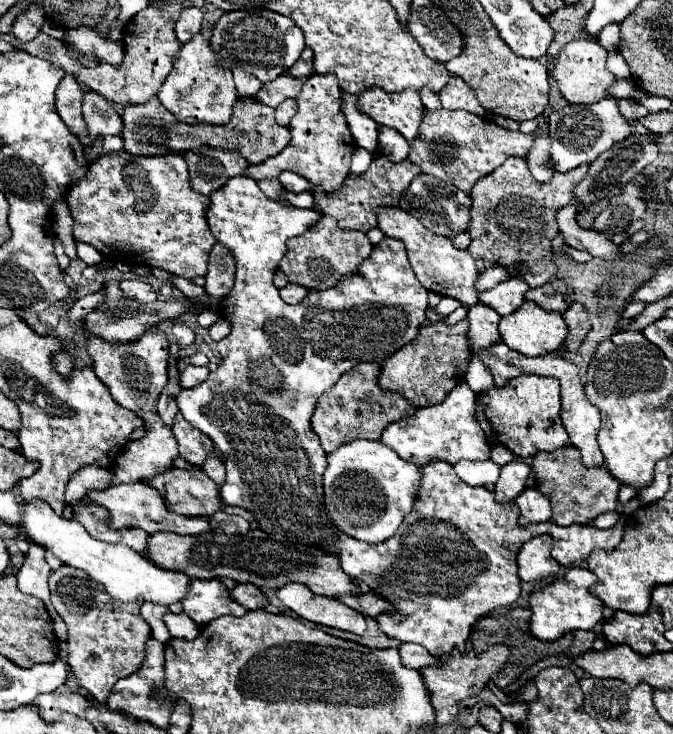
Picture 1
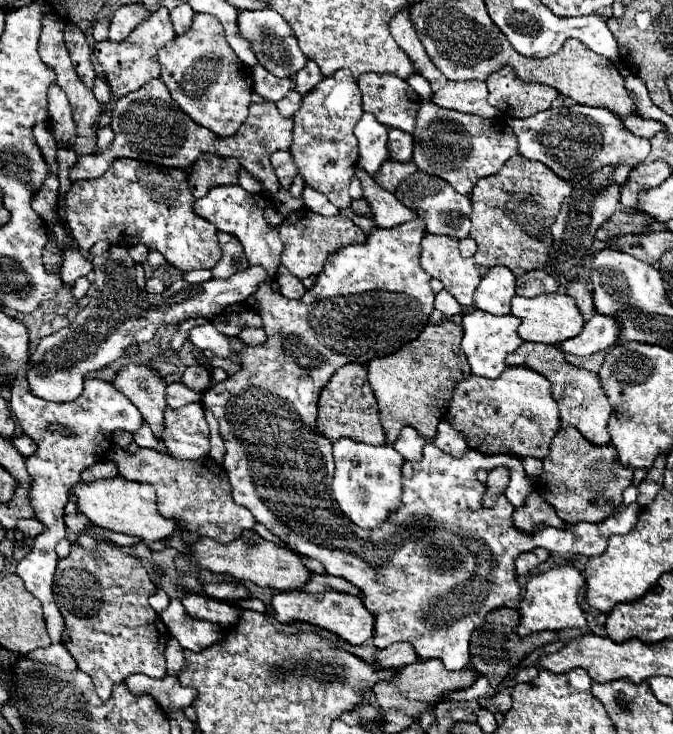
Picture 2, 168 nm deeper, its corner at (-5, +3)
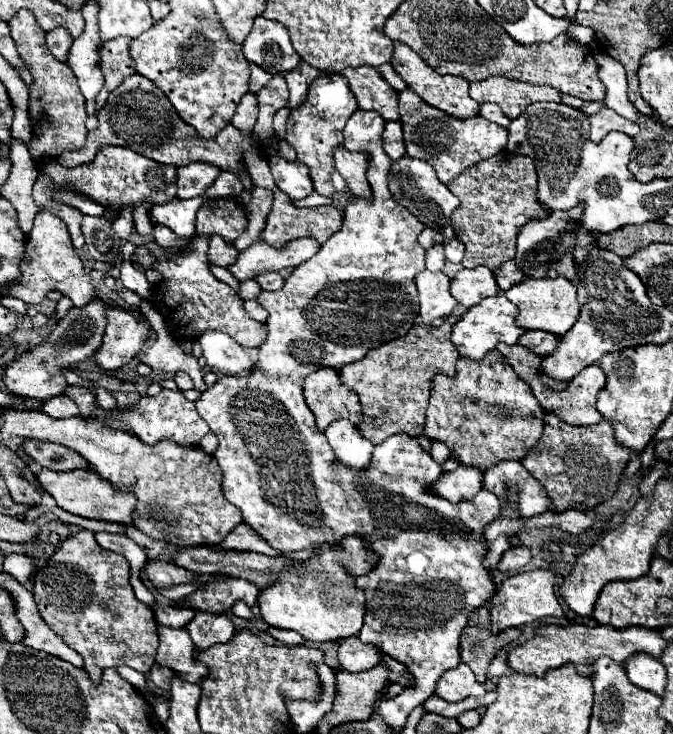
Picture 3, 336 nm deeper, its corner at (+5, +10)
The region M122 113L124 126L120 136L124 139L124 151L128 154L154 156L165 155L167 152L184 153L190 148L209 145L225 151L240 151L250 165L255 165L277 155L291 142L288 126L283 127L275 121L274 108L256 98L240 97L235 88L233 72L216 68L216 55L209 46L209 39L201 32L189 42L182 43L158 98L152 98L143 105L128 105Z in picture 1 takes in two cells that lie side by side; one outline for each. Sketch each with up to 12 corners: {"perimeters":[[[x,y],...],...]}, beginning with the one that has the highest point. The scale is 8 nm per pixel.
{"perimeters":[[[209,39],[182,43],[158,99],[177,121],[222,125],[240,96]],[[158,98],[128,105],[128,154],[184,153],[209,145],[250,165],[291,142],[274,108],[237,99],[222,125],[177,121]]]}

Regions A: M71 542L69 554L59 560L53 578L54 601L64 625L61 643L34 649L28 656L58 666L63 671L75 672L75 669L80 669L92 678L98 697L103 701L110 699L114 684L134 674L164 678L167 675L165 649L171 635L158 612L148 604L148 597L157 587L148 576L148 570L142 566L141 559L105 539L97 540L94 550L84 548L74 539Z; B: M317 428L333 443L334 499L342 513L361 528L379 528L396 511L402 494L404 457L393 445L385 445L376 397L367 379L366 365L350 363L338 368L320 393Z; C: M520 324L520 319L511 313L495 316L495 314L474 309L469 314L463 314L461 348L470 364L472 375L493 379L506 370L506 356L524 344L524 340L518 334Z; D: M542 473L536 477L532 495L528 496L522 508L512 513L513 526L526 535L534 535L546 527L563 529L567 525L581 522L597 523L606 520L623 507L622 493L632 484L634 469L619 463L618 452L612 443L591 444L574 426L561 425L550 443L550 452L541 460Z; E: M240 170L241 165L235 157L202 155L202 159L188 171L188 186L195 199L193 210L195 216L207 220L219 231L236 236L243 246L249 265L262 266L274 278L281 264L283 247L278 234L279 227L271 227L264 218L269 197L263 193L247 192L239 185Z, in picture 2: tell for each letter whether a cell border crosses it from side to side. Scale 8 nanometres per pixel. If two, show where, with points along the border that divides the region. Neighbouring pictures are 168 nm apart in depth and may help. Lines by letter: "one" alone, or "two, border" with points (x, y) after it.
A: two, border (61, 642), (70, 655), (78, 668)
B: two, border (333, 443), (341, 437), (349, 437), (372, 445), (384, 444)
C: one
D: two, border (535, 492), (552, 508), (567, 524)
E: two, border (238, 185), (217, 185), (201, 197), (195, 199)

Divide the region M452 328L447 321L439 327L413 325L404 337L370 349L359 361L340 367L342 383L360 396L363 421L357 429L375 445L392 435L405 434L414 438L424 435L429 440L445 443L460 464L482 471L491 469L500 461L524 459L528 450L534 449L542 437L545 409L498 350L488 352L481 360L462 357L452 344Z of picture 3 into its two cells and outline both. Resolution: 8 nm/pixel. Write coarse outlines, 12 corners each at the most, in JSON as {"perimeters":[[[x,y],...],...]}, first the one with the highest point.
{"perimeters":[[[413,325],[340,367],[372,444],[424,434],[453,325]],[[494,349],[434,376],[423,435],[487,471],[545,414]]]}

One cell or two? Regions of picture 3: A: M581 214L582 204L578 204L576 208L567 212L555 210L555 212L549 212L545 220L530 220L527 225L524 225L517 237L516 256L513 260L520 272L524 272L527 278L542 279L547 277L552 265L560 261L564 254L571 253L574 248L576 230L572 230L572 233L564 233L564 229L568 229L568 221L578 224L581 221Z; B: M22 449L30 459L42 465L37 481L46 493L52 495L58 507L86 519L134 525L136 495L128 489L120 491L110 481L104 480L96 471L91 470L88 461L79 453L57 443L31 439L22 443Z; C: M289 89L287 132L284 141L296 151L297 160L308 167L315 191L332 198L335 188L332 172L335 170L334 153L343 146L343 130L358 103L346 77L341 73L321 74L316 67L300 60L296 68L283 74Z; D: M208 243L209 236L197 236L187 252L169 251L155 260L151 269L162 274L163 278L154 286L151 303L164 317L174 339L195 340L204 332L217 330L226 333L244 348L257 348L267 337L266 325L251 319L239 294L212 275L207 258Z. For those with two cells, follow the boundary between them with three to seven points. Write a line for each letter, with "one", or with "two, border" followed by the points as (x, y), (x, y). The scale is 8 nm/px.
A: one
B: two, border (89, 467), (74, 468), (72, 470), (43, 468)
C: two, border (320, 73), (309, 84), (302, 102), (291, 108)
D: one

